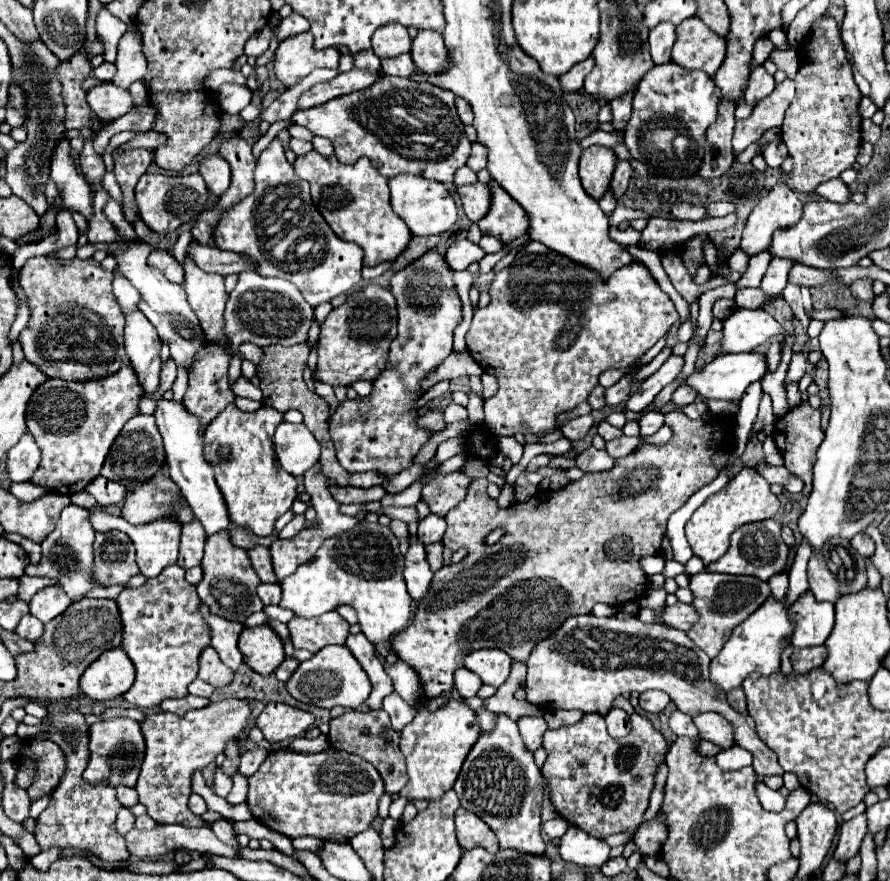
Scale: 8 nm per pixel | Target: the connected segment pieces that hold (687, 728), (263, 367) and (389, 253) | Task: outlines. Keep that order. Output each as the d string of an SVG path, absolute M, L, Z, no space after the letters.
M673 710L671 716L669 716L669 728L677 736L697 736L697 728L695 728L693 720L687 714L677 712L677 710Z
M273 344L263 348L263 360L257 364L257 376L261 378L261 392L263 392L263 406L275 408L279 412L287 412L289 410L299 410L303 414L303 424L311 430L311 434L317 438L317 442L321 444L321 468L323 474L329 480L335 480L341 486L347 486L349 482L349 472L343 470L337 462L335 450L333 450L333 440L329 436L329 406L325 404L325 400L317 394L313 394L305 380L303 380L303 368L307 366L307 356L309 356L309 348L307 344L297 344L297 346L281 346L281 344Z
M311 150L305 156L299 156L293 164L295 172L311 184L311 196L327 224L333 232L347 242L355 242L363 248L365 266L375 266L381 262L395 260L407 242L411 240L411 232L407 224L393 212L389 204L389 186L387 178L381 176L367 158L345 166L335 156L321 156Z

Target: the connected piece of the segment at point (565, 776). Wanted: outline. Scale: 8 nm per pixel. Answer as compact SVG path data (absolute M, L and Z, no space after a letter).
M585 714L585 718L573 726L547 730L543 736L543 748L549 754L543 764L543 776L549 782L551 802L555 804L559 816L595 838L621 834L641 824L655 786L655 772L665 762L665 756L669 752L665 736L655 730L653 724L641 714L633 714L633 730L629 736L617 740L607 734L605 720L599 714Z

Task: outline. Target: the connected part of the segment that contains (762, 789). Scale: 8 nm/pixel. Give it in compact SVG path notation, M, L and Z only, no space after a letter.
M763 782L757 784L757 796L761 798L761 806L771 810L771 812L779 812L779 810L785 808L785 796L777 790L771 790Z

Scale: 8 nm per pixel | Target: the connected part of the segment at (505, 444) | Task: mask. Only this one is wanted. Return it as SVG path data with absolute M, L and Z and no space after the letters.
M501 436L499 442L497 442L497 446L499 446L499 452L503 452L513 464L519 464L519 460L521 460L521 456L523 456L523 446L517 444L515 438Z

